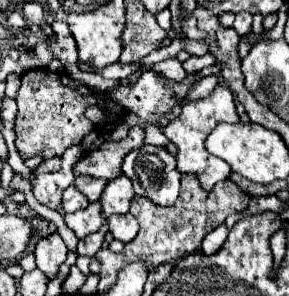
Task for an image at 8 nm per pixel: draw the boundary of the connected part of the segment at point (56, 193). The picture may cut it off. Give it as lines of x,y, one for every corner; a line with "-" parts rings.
74,145
68,149
68,159
64,159
62,163
62,169
56,171
56,173
46,173
46,175
38,175
34,179
34,185
32,185
32,193
34,197
50,207
50,209
56,209
60,199
62,199
62,191
74,183
74,173
72,173
72,167
76,163
76,159
80,157
82,153
82,147
80,145

